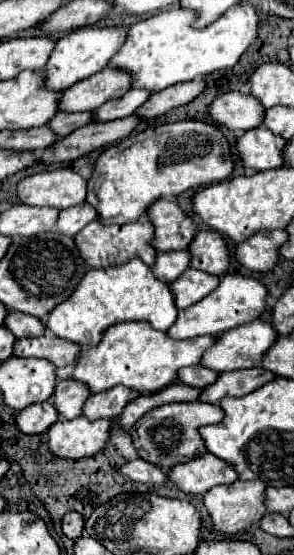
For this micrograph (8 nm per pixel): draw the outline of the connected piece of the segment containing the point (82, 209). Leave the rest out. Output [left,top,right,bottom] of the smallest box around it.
[55,204,97,236]

